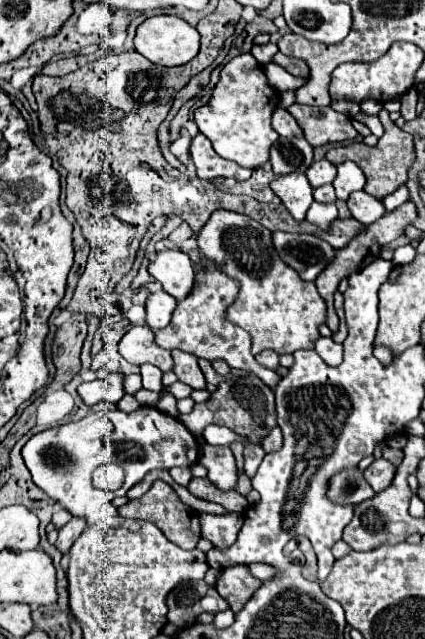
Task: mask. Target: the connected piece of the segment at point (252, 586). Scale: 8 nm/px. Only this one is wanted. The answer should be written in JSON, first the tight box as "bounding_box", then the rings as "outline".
{"bounding_box":[217,565,261,613],"outline":[[[245,565],[229,567],[221,571],[217,591],[219,595],[229,603],[233,613],[243,609],[243,605],[253,597],[253,593],[259,589],[261,581],[255,579]]]}

